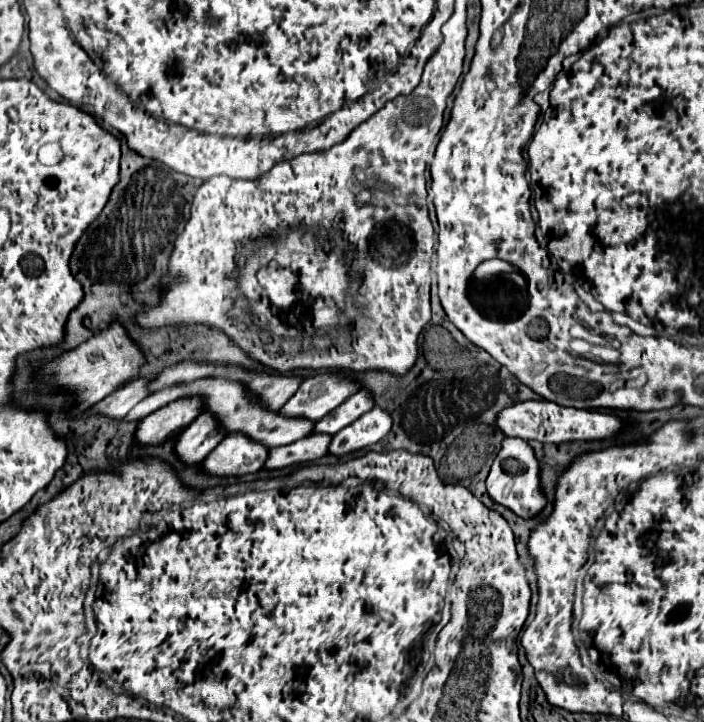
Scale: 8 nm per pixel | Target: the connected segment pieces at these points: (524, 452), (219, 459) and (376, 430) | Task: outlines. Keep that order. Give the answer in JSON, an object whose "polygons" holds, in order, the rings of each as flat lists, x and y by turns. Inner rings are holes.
{"polygons":[[[507,437,503,441,501,451,497,453,497,457,491,465,489,477,487,477,487,493,491,495,493,501,509,507,515,515,519,515,523,519,533,519,535,515,539,515,545,509,547,497,541,491,539,461,527,441,515,439,515,437]],[[245,433,227,435,213,453,209,453,203,461,203,469,209,475,229,477,229,475,245,475,255,473,265,465,269,457,269,447,253,441]],[[373,407,369,413,361,415,353,425,347,425,345,429,333,435,329,453,347,455,351,451,365,449,381,441,391,431,391,425,393,425,391,415,381,407]]]}

